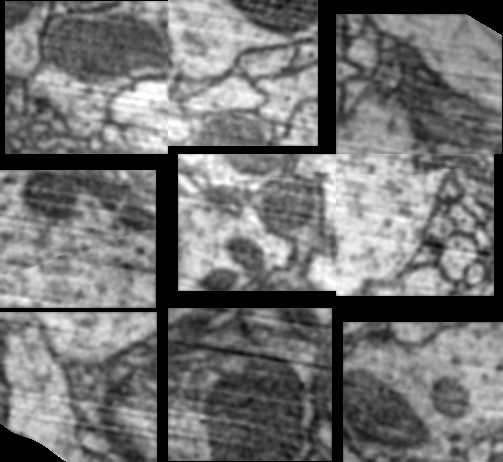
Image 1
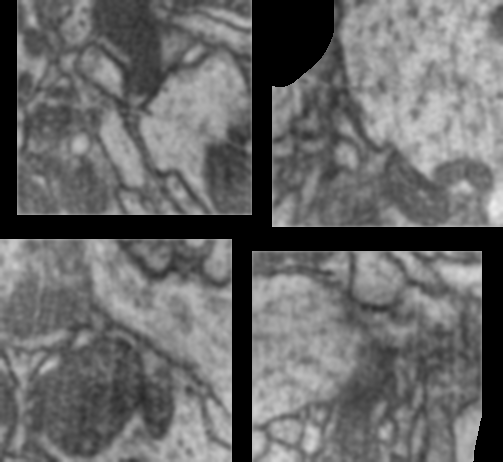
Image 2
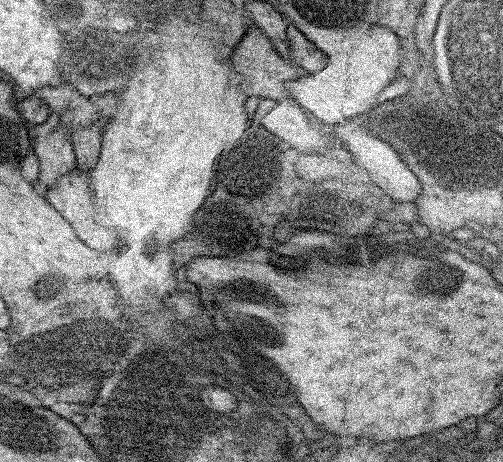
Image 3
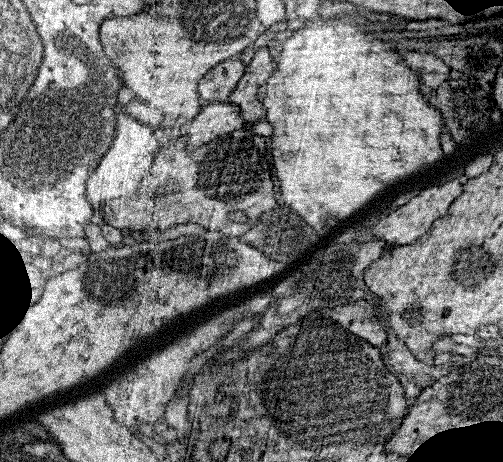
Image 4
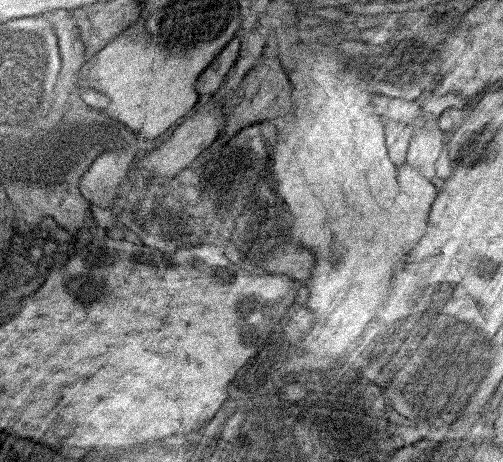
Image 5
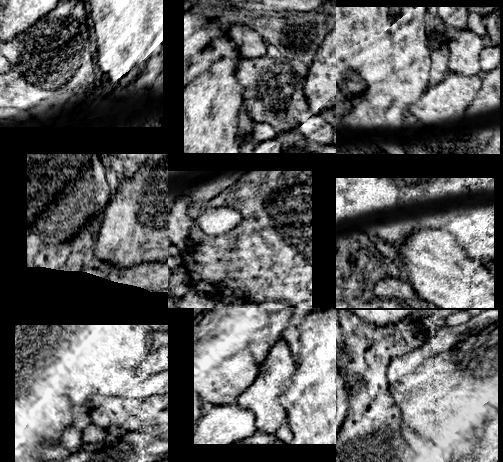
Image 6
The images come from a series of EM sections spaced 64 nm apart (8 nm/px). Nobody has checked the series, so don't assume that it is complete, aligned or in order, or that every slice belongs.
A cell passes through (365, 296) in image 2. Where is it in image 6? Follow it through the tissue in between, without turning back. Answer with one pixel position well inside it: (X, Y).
(264, 399)

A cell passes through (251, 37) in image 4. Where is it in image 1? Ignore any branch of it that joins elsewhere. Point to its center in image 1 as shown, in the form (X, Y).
(210, 16)

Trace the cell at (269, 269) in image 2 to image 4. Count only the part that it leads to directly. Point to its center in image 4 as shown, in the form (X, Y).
(283, 235)

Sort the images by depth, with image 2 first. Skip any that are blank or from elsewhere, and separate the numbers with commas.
2, 5, 3, 1, 6, 4

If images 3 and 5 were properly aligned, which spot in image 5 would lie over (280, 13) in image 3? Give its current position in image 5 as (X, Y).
(245, 28)

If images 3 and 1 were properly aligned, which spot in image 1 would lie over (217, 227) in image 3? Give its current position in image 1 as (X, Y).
(291, 201)

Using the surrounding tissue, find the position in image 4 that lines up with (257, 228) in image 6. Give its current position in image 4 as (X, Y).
(257, 418)

